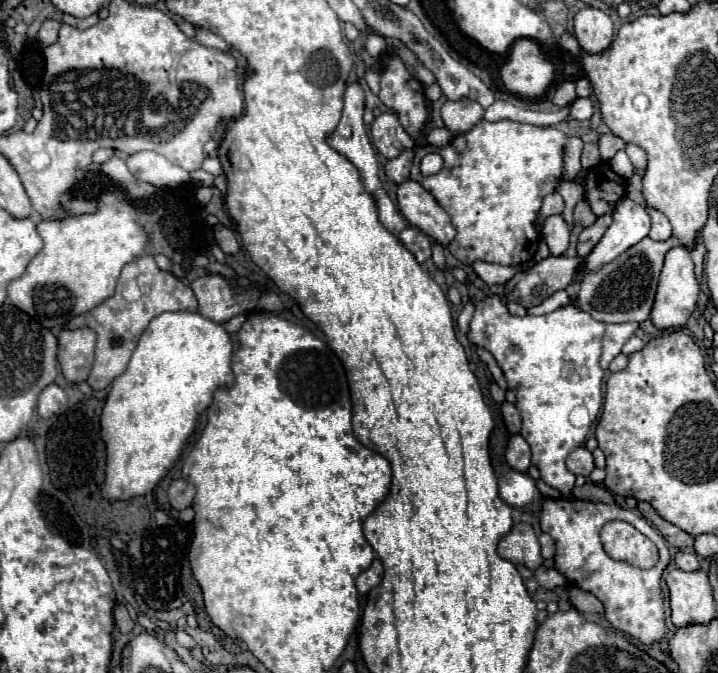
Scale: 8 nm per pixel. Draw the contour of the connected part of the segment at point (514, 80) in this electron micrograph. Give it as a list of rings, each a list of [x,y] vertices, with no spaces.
[[[519,38],[513,42],[499,74],[511,94],[525,100],[537,100],[545,96],[553,82],[553,62],[539,42]]]

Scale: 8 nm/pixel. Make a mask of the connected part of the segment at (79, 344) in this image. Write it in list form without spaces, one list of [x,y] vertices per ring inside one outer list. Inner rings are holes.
[[[91,328],[61,330],[59,332],[59,364],[67,382],[81,384],[87,380],[93,366],[95,332]]]

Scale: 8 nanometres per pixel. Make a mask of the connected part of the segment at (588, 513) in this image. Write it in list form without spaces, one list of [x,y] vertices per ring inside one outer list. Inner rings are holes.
[[[559,498],[559,500],[545,500],[541,512],[541,530],[547,532],[555,540],[555,568],[569,580],[569,584],[591,592],[597,596],[605,608],[605,620],[637,638],[641,644],[655,644],[661,642],[669,628],[665,624],[665,608],[663,608],[663,592],[661,592],[661,574],[669,564],[669,548],[665,538],[655,530],[641,514],[627,510],[619,504],[603,504],[603,502],[583,502],[575,498]],[[609,520],[625,520],[635,524],[639,532],[643,532],[655,546],[659,548],[659,562],[649,568],[635,568],[627,562],[615,562],[601,546],[599,532],[605,522]]]

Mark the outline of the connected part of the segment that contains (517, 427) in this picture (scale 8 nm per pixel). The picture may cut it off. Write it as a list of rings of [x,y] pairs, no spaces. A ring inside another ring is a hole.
[[[503,402],[501,404],[501,414],[503,414],[503,420],[507,424],[507,430],[511,434],[519,434],[521,432],[521,416],[519,416],[519,410],[515,408],[515,404]]]

